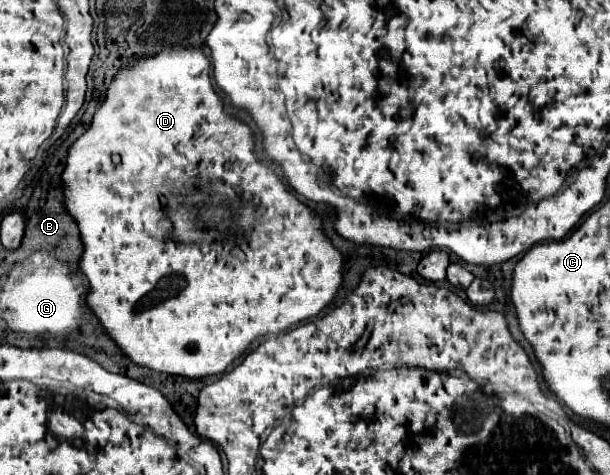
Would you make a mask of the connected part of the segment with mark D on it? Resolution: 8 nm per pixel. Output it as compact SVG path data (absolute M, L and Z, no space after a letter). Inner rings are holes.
M196 47L168 49L168 53L160 53L160 57L150 57L148 61L132 61L132 65L126 65L110 83L108 95L104 103L100 105L100 109L96 111L90 129L80 139L76 139L74 145L70 147L68 163L62 173L62 183L64 183L66 209L78 221L82 243L84 243L80 269L86 277L90 277L88 305L100 319L100 325L106 329L106 333L118 343L118 347L126 353L126 357L130 357L136 365L148 367L152 371L164 371L170 375L190 377L190 379L222 373L236 357L240 357L248 349L248 345L256 337L276 335L284 331L286 327L294 327L300 321L316 317L334 299L342 283L342 261L344 259L322 233L323 223L331 217L331 211L321 211L317 214L310 207L302 205L286 189L286 185L270 171L266 163L256 161L256 155L252 155L254 153L252 149L254 149L254 137L250 129L242 121L238 121L236 117L224 111L222 99L218 97L218 93L214 91L210 83L210 61ZM177 207L180 219L188 219L191 214L197 215L197 219L205 219L205 225L213 227L202 229L202 243L180 243L172 237L174 227L170 214L172 208Z

